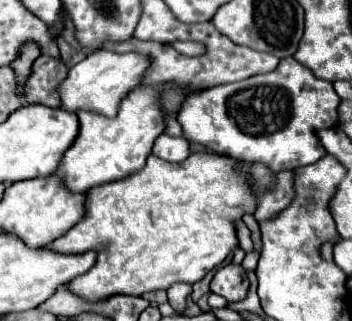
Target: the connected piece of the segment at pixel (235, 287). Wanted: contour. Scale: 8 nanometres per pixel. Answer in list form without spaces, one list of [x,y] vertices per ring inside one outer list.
[[[232,263],[222,267],[214,275],[214,279],[210,281],[212,293],[222,295],[228,303],[244,301],[246,293],[248,293],[248,287],[250,287],[250,281],[248,281],[246,271],[240,265],[232,265]]]

